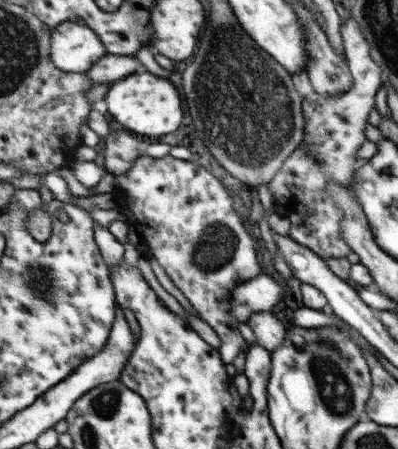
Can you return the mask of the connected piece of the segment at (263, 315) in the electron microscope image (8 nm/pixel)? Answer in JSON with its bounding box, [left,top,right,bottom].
[247,310,287,352]

